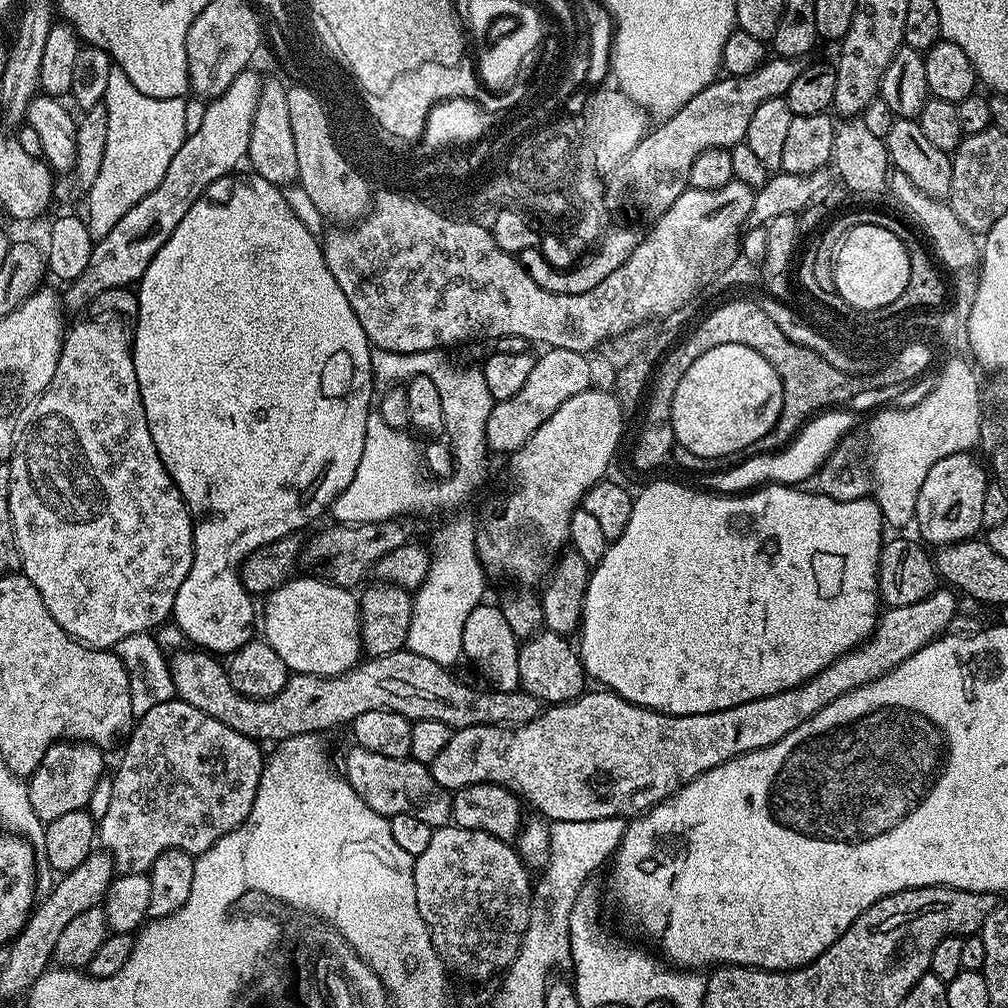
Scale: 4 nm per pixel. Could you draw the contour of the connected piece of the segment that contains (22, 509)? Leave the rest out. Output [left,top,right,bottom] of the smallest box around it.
[7,318,192,650]

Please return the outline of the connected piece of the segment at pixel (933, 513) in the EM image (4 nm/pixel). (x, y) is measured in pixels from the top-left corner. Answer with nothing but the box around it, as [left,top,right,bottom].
[915,452,990,546]

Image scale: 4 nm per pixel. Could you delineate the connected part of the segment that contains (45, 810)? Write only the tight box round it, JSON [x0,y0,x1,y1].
[28,742,106,822]

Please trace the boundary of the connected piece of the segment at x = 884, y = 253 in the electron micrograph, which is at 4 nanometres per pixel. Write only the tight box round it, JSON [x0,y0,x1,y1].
[830,222,910,314]

